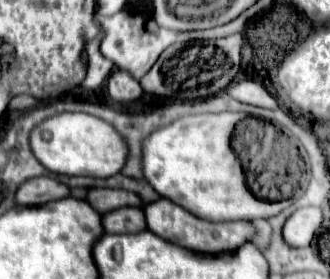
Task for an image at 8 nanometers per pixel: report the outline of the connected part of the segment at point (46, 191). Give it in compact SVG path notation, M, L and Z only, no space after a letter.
M34 177L20 185L16 199L18 199L18 205L42 205L68 195L70 195L68 185L50 177Z

